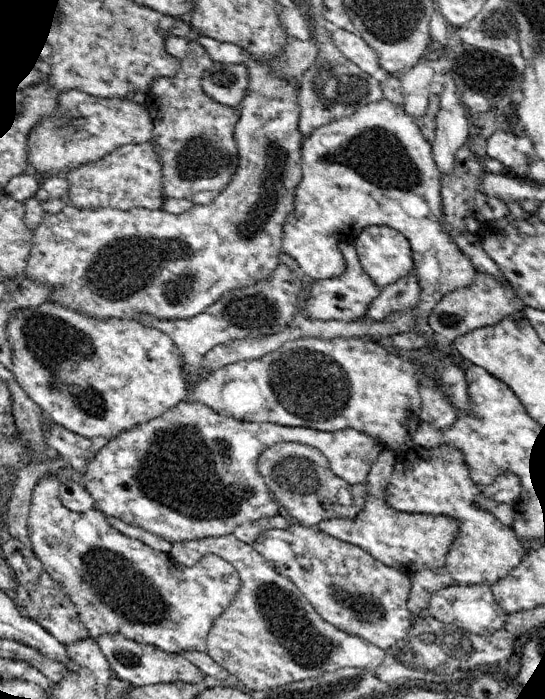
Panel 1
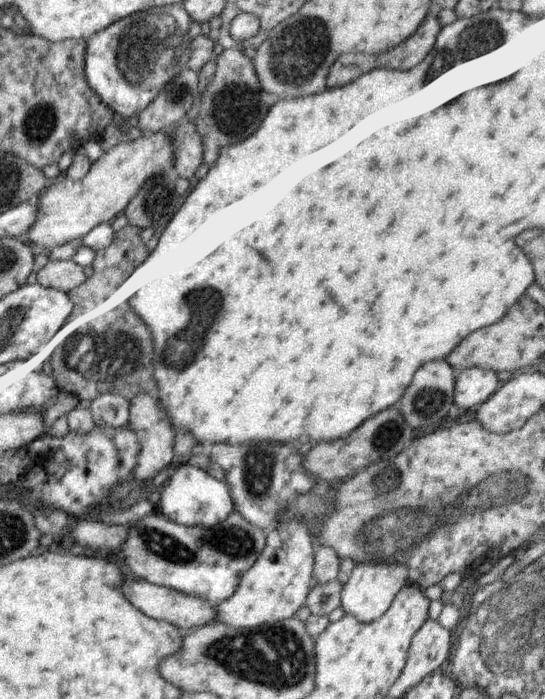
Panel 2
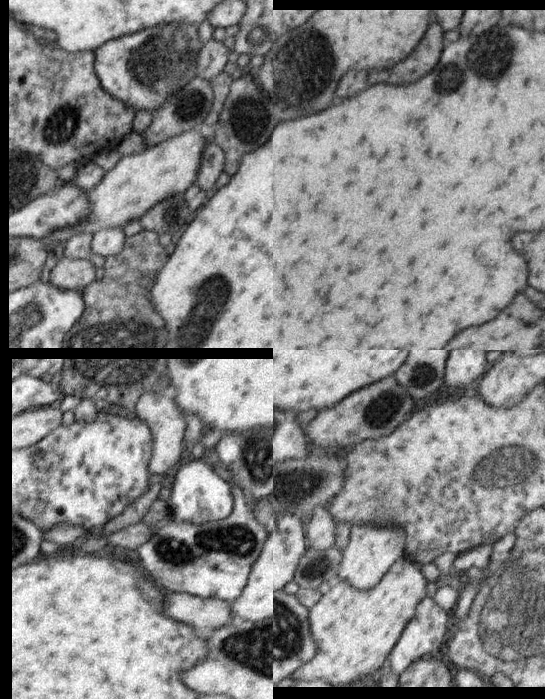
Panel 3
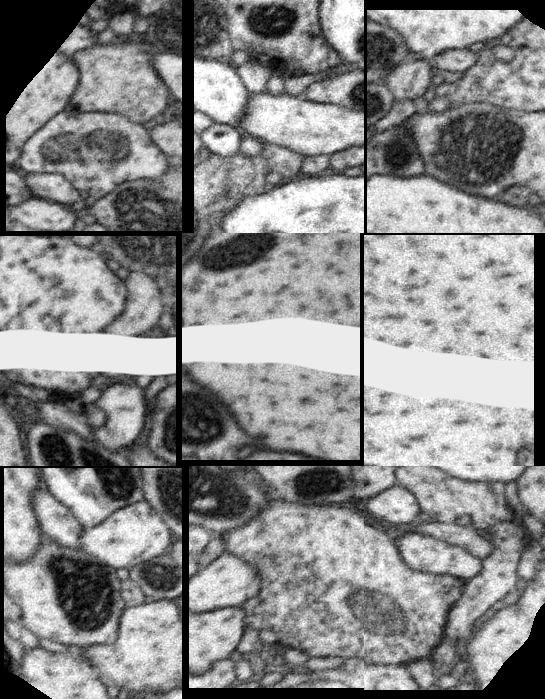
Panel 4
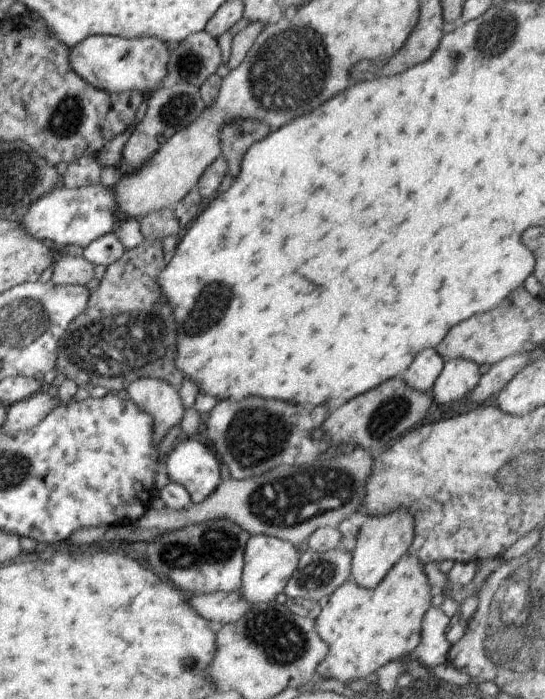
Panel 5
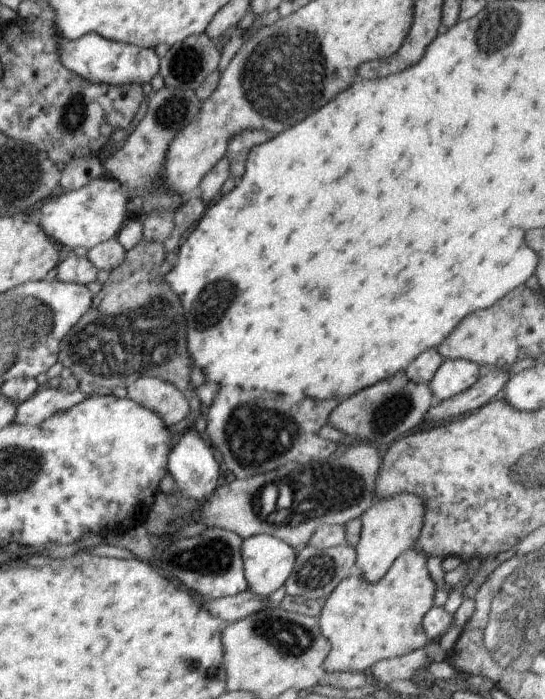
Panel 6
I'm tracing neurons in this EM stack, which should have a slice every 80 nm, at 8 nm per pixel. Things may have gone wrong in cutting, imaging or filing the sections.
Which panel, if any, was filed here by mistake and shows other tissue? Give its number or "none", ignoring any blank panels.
1

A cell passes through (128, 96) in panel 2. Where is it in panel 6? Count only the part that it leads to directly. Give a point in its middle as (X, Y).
(93, 57)

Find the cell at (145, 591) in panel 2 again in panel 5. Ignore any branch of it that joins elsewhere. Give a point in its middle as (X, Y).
(221, 608)

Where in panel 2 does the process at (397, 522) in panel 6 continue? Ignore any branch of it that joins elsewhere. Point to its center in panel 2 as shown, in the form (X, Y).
(372, 587)

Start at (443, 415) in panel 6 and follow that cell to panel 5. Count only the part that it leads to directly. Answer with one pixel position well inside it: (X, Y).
(500, 374)

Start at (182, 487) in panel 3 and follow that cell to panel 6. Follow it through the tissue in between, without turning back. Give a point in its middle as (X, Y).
(192, 464)

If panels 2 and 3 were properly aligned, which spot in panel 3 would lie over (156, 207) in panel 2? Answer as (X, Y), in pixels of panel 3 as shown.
(169, 214)

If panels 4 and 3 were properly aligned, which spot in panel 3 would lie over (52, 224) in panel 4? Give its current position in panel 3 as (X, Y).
(44, 427)

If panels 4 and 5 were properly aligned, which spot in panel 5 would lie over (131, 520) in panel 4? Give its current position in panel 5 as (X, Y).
(259, 555)

